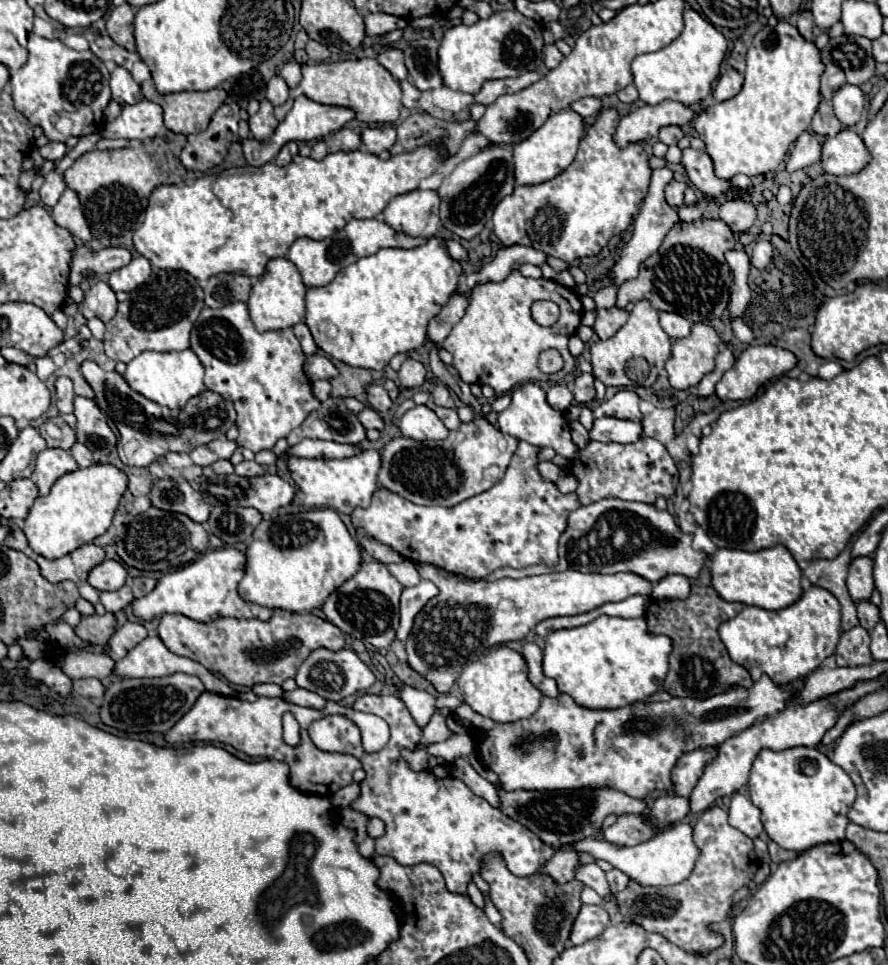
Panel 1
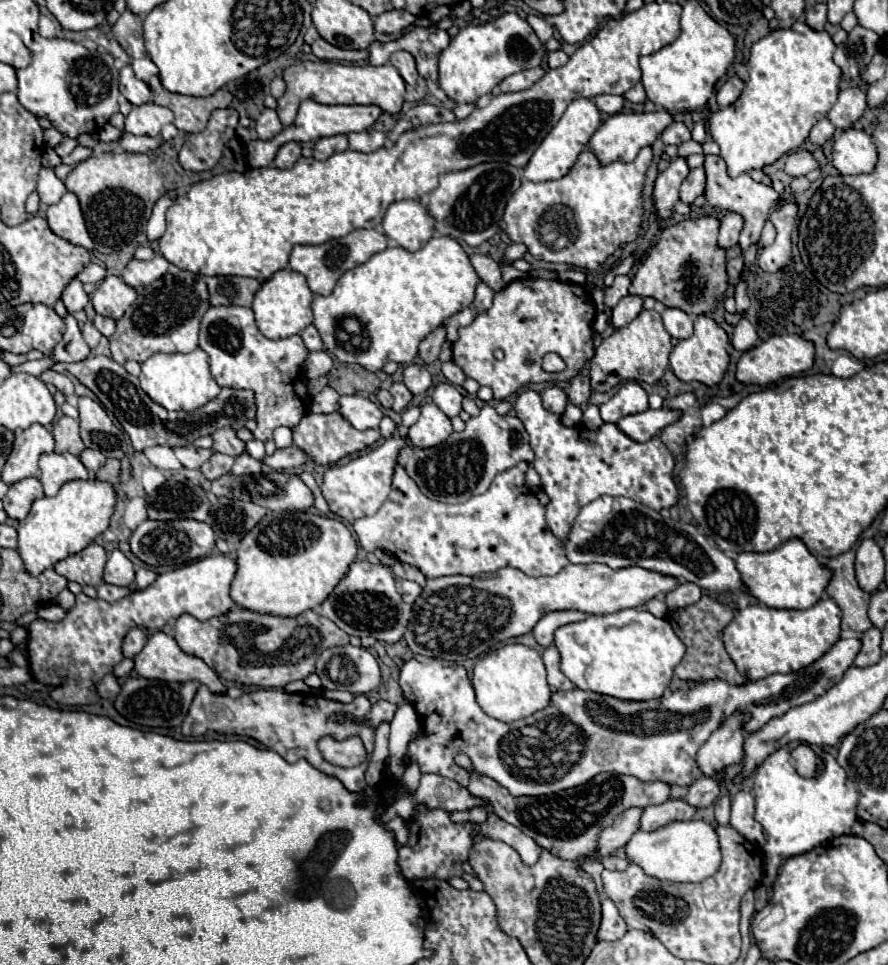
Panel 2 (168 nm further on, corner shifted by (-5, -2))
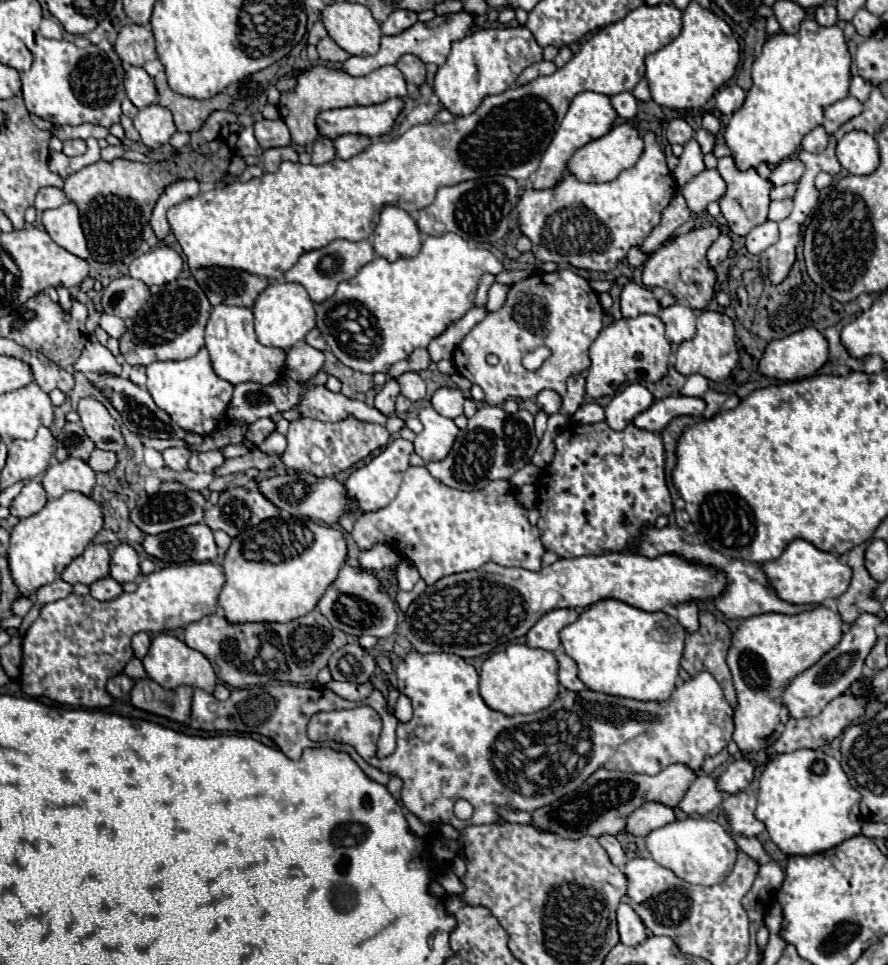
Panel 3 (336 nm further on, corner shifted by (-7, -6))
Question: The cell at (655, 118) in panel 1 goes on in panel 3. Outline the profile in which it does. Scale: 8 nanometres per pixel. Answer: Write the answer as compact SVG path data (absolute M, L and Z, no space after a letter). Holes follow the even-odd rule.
M620 123L620 125L614 125L604 137L594 139L584 147L580 147L568 161L568 171L576 175L580 181L590 181L590 183L612 181L620 175L620 171L636 165L642 151L644 151L644 139L638 127L634 123Z

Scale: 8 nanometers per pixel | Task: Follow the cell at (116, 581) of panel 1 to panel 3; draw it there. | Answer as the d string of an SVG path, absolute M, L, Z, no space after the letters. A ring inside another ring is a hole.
M122 543L116 547L116 551L112 553L112 563L110 563L110 577L118 583L130 583L136 581L136 577L140 575L140 567L138 567L138 555L136 551Z

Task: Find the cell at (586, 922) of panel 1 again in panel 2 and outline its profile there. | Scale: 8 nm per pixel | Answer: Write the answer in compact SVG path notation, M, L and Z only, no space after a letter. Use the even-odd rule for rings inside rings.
M604 897L604 901L602 901L602 925L600 925L600 935L598 935L598 939L616 941L616 939L624 937L626 931L628 931L628 925L626 925L626 921L620 917L618 907L612 903L612 899Z

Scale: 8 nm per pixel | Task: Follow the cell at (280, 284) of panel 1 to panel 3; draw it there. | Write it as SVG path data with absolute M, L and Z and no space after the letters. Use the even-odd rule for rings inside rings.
M286 281L270 283L270 287L266 287L262 295L258 295L252 311L254 311L254 329L262 345L290 349L294 343L302 341L310 329L316 327L314 303L310 301L306 289L300 283Z

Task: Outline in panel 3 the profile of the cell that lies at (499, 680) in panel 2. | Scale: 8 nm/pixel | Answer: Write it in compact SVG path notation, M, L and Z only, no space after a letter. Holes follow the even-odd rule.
M510 645L506 651L494 653L480 669L480 695L484 703L508 717L528 715L546 709L558 697L558 661L550 651L532 649L528 645Z

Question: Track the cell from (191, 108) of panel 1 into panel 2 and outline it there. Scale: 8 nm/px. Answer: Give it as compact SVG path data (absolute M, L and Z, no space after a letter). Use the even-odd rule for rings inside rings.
M156 75L150 77L148 85L154 93L154 103L174 111L174 115L176 115L174 125L184 133L204 131L204 127L210 119L210 113L218 107L228 107L232 101L232 95L226 89L218 89L210 97L188 97L188 95L170 93L162 87L162 83Z

